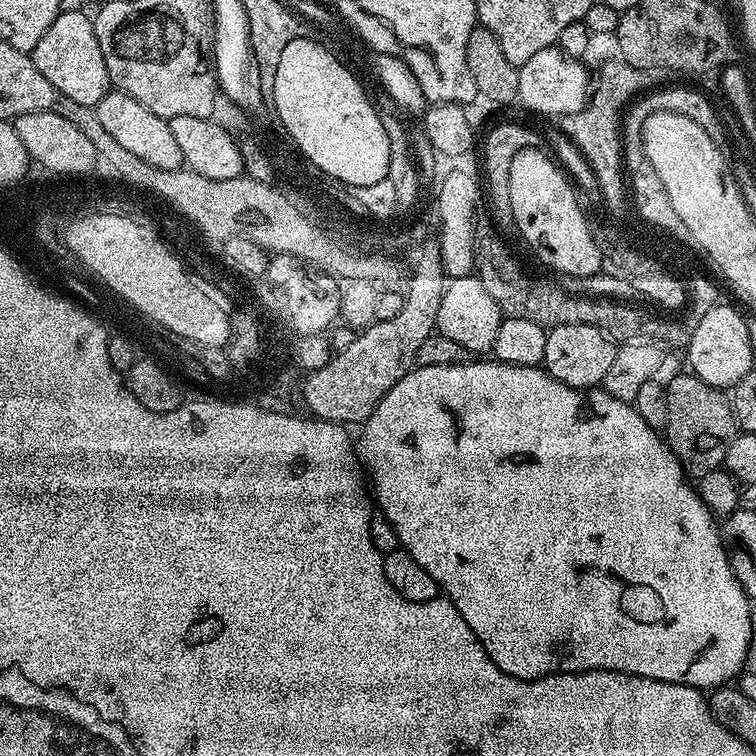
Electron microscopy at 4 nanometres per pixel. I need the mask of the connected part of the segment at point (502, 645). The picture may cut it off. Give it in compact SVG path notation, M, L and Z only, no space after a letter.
M484 358L481 364L469 362L467 364L452 365L426 365L416 366L400 380L386 395L378 402L376 409L368 416L360 429L360 440L358 436L358 456L370 477L370 488L374 493L374 500L380 503L379 511L394 526L394 530L400 539L400 547L406 551L419 564L434 582L440 585L440 591L452 605L466 618L466 626L474 630L478 642L490 654L494 666L506 674L510 674L519 680L537 680L543 676L553 676L559 672L589 672L590 670L610 670L611 672L625 672L631 676L642 678L654 678L671 684L685 684L691 688L711 690L735 681L745 671L744 659L748 656L748 647L752 644L752 608L748 595L738 586L738 578L734 578L734 570L730 570L728 555L724 549L721 529L718 527L717 517L713 516L710 509L702 501L695 487L690 483L680 460L668 447L665 437L657 429L646 426L642 422L642 414L629 401L614 398L610 393L603 390L585 390L582 388L571 388L554 377L548 375L543 367L537 366L514 366L513 364L502 364L492 358Z

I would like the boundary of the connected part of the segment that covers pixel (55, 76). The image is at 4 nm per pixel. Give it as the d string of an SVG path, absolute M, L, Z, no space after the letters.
M62 10L50 22L50 30L38 38L38 46L31 52L34 66L54 85L54 90L82 102L82 106L95 108L96 103L110 91L106 70L106 58L102 58L102 46L98 46L98 34L91 15L84 12Z

